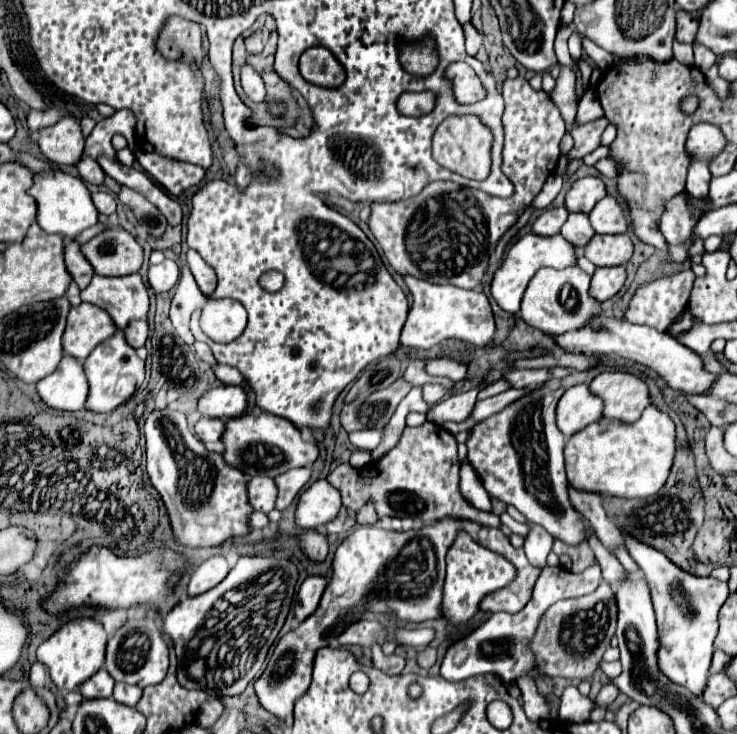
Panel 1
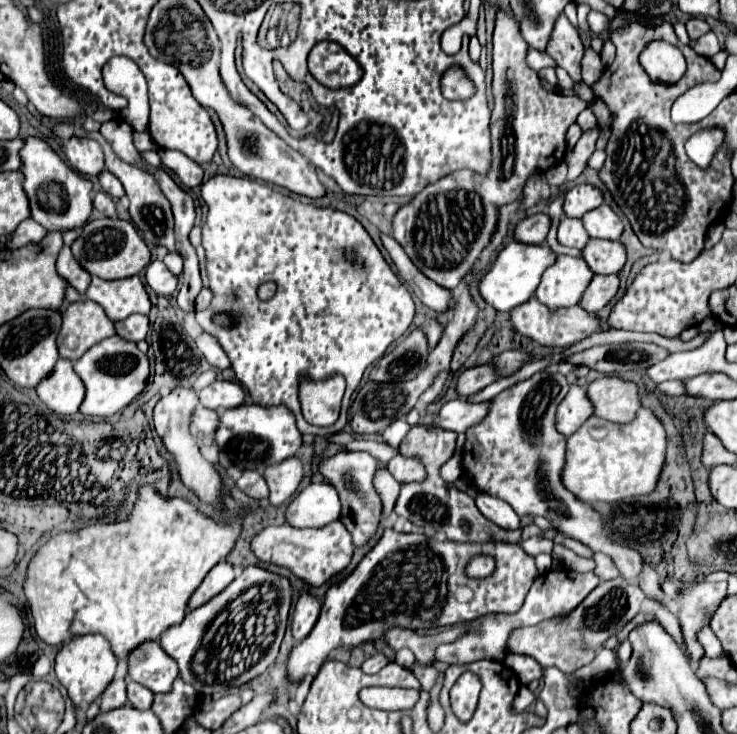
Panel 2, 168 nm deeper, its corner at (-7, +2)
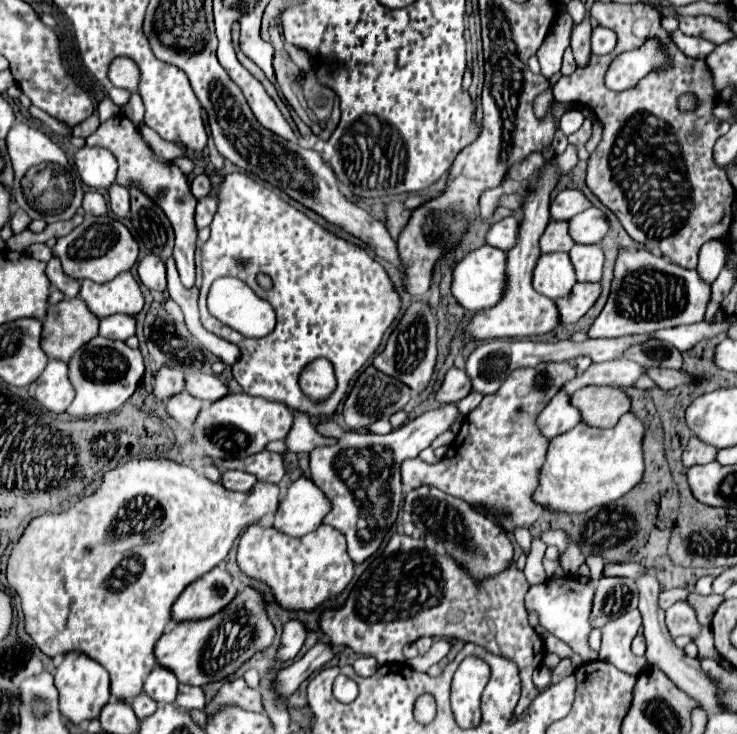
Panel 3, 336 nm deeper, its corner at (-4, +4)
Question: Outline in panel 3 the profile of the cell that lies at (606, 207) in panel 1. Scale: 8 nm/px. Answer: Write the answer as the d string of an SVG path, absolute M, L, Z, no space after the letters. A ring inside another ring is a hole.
M592 206L570 220L570 236L578 244L600 244L610 226L600 208Z

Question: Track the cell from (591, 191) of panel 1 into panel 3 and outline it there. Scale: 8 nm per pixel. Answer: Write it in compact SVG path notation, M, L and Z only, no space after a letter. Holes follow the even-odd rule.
M566 188L566 190L562 190L562 192L554 198L554 202L550 204L550 216L552 216L554 220L570 220L570 218L574 218L576 214L584 212L586 208L590 208L590 206L592 206L592 204L590 204L590 200L586 198L584 192Z

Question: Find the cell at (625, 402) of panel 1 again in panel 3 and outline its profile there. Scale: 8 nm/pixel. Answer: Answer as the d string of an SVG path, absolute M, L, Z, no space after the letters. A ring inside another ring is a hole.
M586 386L570 396L570 402L582 412L582 420L590 426L612 428L620 416L630 412L630 398L622 388Z

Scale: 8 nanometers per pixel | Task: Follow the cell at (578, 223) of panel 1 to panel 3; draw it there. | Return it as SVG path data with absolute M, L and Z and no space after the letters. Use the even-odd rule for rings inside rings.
M550 220L540 238L542 252L570 252L574 244L576 242L568 234L568 222L564 220Z

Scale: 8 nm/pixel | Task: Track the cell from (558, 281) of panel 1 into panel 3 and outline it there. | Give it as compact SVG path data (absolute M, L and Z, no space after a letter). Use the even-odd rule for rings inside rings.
M566 252L540 256L534 268L534 288L540 294L558 300L562 296L568 296L574 284L576 284L574 264L570 264L570 256Z

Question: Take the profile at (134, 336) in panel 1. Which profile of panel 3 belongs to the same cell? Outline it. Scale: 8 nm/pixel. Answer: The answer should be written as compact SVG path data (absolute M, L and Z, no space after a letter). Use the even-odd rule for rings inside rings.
M106 316L100 320L100 336L112 340L128 340L136 334L136 316Z

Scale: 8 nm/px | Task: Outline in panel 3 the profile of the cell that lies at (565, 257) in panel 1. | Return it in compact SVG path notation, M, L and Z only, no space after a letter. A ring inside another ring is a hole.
M486 244L478 250L472 250L454 268L452 294L470 312L480 312L480 310L486 310L486 308L492 308L494 304L498 304L498 300L502 300L504 288L506 288L506 274L502 274L502 270L500 270L500 250L498 248L490 248Z

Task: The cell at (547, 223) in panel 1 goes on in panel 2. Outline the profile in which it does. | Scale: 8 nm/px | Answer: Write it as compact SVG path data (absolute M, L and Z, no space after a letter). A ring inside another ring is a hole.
M547 214L527 216L515 224L513 240L523 242L523 244L533 244L533 246L543 244L545 236L549 232L549 226L551 226L551 220Z

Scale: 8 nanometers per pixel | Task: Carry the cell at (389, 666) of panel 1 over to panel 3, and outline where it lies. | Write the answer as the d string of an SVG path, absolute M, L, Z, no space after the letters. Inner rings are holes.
M360 656L356 662L354 662L354 670L358 676L370 676L374 674L374 670L378 668L376 660L372 656Z

